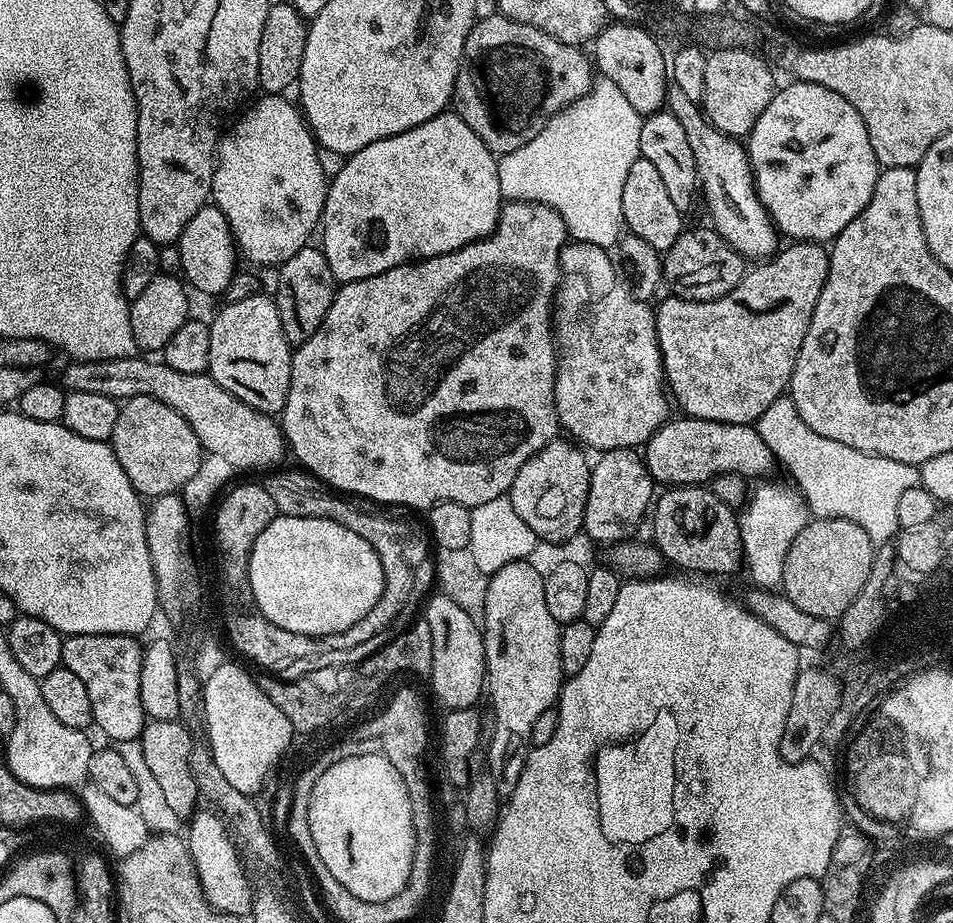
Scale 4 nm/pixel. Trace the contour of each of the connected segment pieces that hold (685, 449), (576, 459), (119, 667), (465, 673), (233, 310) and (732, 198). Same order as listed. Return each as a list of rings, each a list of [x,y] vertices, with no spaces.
[[[681,415],[680,420],[670,418],[653,434],[648,443],[643,445],[644,465],[653,481],[660,486],[679,486],[682,484],[707,485],[716,476],[722,474],[738,474],[745,478],[760,476],[768,472],[774,465],[772,451],[762,442],[762,438],[751,424],[723,424],[713,420],[703,420],[693,416]]]
[[[563,439],[552,440],[538,454],[532,455],[518,470],[506,493],[518,517],[542,542],[564,542],[576,534],[578,536],[583,529],[590,462],[575,443]]]
[[[69,636],[64,640],[60,663],[74,674],[86,686],[90,693],[92,724],[100,727],[112,742],[139,740],[144,730],[146,717],[142,706],[142,658],[144,648],[135,636]]]
[[[443,594],[427,597],[422,619],[430,624],[433,664],[430,671],[432,692],[445,704],[445,709],[476,708],[486,692],[486,654],[484,634],[477,617]]]
[[[261,294],[242,298],[233,304],[225,303],[224,309],[208,324],[210,334],[210,363],[208,375],[234,398],[246,402],[246,406],[257,408],[259,412],[279,414],[284,411],[286,394],[290,390],[290,370],[292,369],[293,349],[282,330],[282,318],[278,318],[276,301],[271,295]]]
[[[675,86],[668,89],[666,108],[674,114],[674,118],[682,122],[686,138],[690,141],[690,150],[694,150],[694,162],[702,185],[702,204],[704,200],[708,207],[711,227],[741,256],[771,257],[778,248],[778,229],[756,193],[745,145],[737,137],[722,134],[714,125],[709,124],[701,105],[686,98],[686,94],[682,94],[682,90]]]

